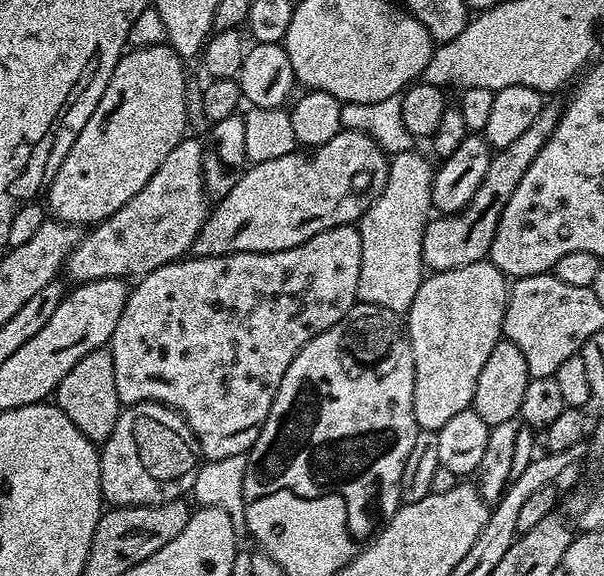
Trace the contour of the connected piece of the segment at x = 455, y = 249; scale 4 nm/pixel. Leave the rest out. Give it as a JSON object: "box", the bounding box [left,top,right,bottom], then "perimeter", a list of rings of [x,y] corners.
{"box":[422,99,562,272],"perimeter":[[[556,99],[545,100],[534,123],[530,123],[530,127],[526,127],[526,131],[522,131],[514,143],[493,152],[490,167],[486,167],[486,175],[482,178],[478,191],[474,191],[474,199],[470,199],[462,211],[436,215],[429,220],[422,235],[422,259],[431,272],[450,271],[487,258],[494,243],[494,231],[498,231],[498,219],[502,219],[502,211],[506,211],[510,195],[514,195],[518,183],[522,183],[522,175],[526,175],[526,170],[530,168],[530,163],[534,163],[538,151],[546,147],[546,139],[550,139],[554,127],[558,127],[562,105],[561,102],[552,100]]]}

